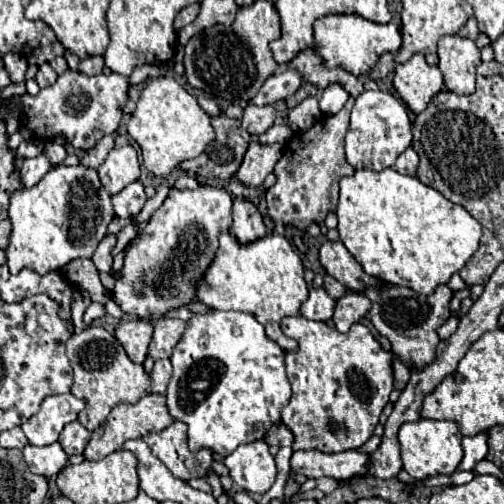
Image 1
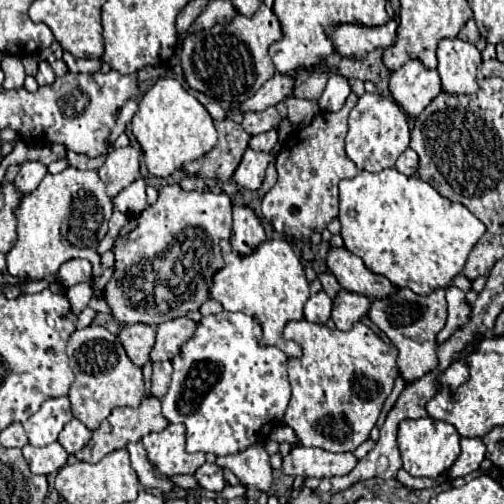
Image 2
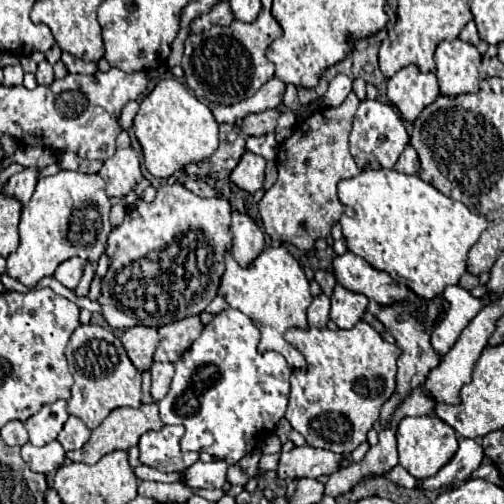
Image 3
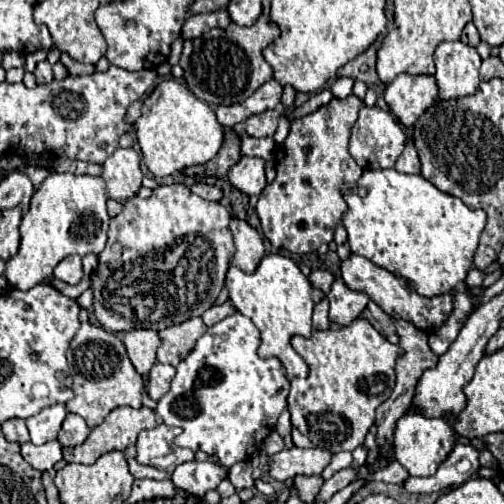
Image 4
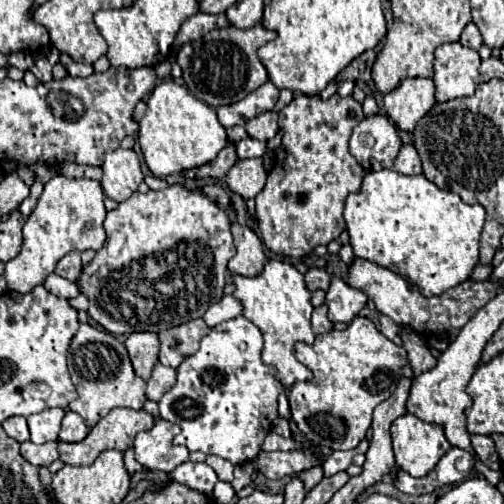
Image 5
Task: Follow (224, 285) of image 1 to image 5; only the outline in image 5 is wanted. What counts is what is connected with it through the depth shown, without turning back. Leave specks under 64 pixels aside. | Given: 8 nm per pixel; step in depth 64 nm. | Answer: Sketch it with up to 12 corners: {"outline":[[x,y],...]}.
{"outline":[[290,262],[232,274],[232,296],[264,336],[264,364],[290,388],[312,372],[312,292]]}

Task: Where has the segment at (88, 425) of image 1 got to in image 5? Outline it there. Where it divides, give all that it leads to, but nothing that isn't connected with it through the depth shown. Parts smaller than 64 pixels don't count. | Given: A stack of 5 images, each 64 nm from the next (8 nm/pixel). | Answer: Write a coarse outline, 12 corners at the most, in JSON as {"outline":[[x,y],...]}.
{"outline":[[80,324],[68,350],[90,428],[116,406],[140,410],[146,382],[126,346]]}

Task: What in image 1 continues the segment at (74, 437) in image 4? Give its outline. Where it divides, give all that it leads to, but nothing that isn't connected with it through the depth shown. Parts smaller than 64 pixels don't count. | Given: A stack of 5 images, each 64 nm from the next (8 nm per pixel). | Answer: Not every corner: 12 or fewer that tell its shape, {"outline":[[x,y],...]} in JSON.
{"outline":[[80,422],[60,432],[60,446],[68,456],[82,454],[90,432]]}

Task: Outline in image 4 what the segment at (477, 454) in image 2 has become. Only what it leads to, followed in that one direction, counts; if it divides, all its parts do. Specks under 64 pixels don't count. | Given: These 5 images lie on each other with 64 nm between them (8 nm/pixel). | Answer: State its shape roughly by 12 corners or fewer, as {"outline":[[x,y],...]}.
{"outline":[[458,442],[434,476],[408,478],[408,492],[440,492],[470,480],[478,448]]}

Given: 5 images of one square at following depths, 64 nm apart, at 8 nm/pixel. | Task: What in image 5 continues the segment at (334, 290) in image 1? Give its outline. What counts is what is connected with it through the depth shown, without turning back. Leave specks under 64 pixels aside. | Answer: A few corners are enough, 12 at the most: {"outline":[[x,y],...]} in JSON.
{"outline":[[310,268],[306,286],[310,290],[328,290],[332,276],[326,270]]}

